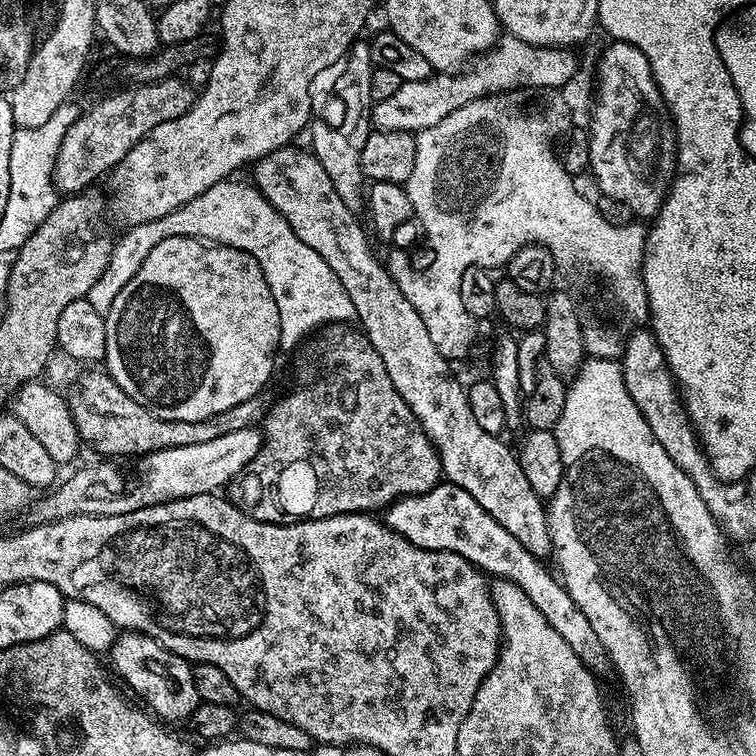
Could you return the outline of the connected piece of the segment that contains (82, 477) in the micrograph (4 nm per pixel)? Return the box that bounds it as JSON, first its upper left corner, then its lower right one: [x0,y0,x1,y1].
[31,426,264,522]

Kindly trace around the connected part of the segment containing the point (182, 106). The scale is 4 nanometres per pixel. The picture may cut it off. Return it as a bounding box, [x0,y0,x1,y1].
[53,78,194,194]

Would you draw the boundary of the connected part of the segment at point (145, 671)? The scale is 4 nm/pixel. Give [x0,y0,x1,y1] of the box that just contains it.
[110,631,200,721]

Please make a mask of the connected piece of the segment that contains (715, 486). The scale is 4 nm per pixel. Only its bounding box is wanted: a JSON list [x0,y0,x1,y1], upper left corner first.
[620,328,748,536]

